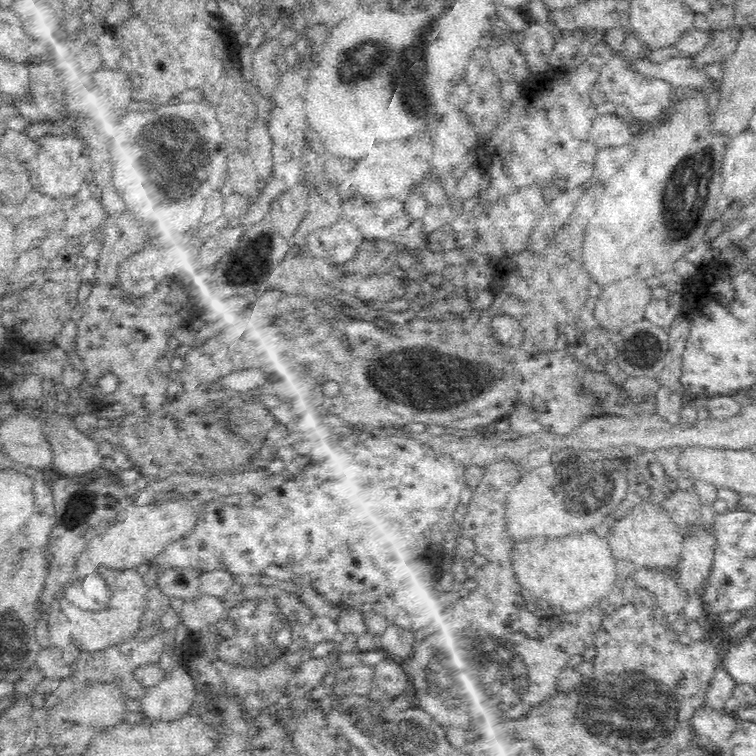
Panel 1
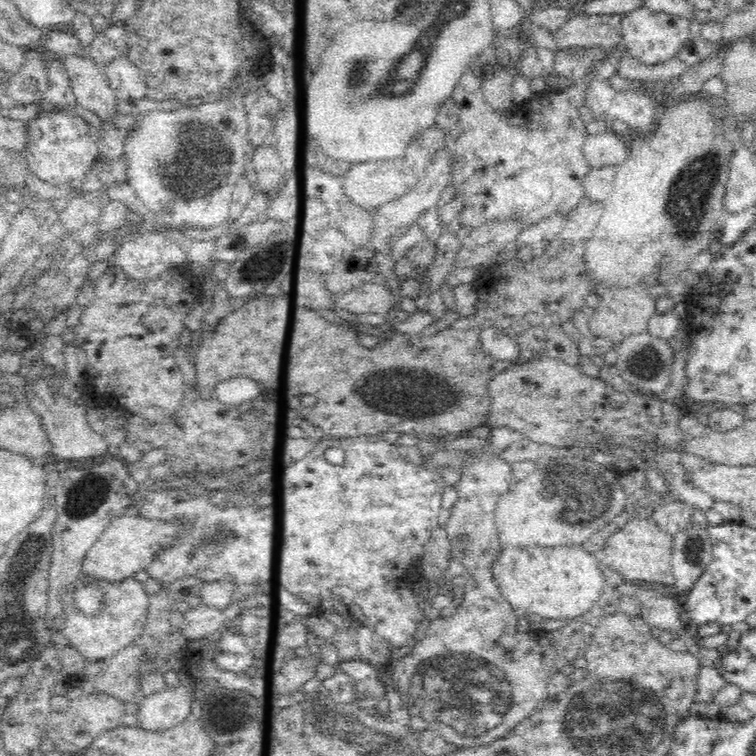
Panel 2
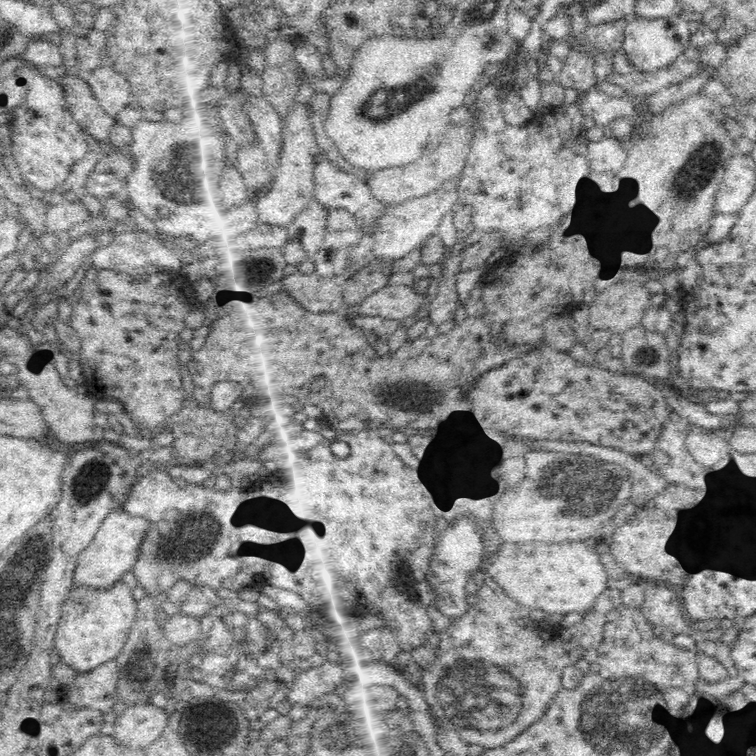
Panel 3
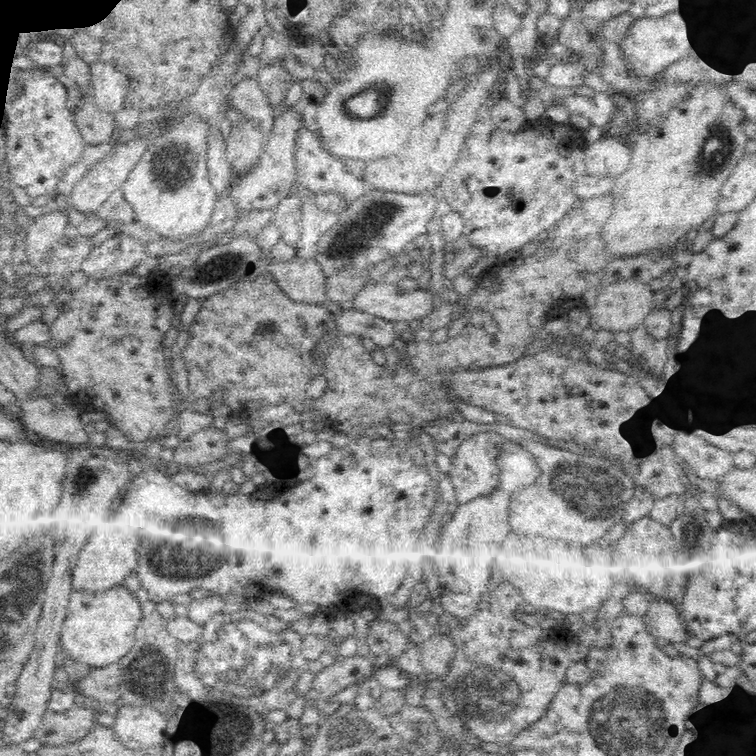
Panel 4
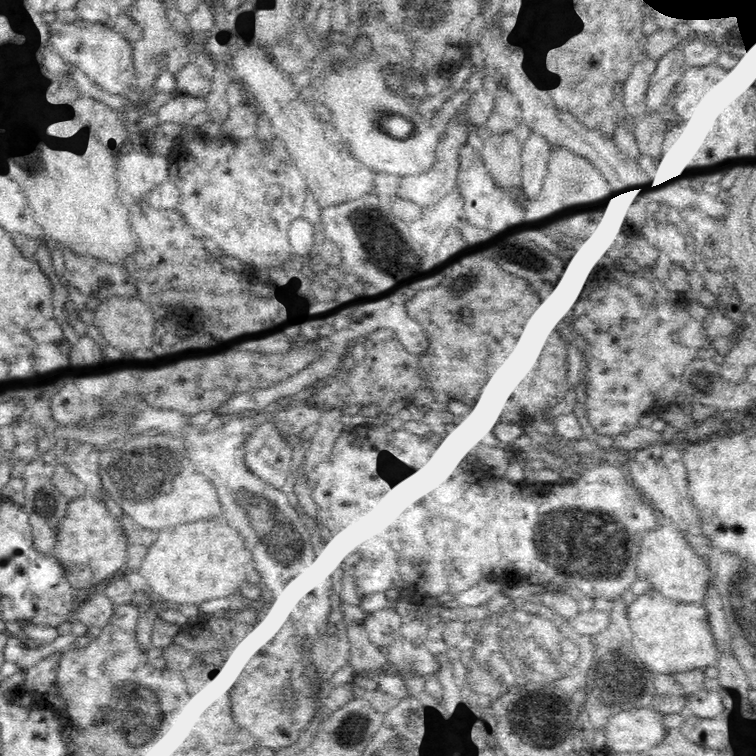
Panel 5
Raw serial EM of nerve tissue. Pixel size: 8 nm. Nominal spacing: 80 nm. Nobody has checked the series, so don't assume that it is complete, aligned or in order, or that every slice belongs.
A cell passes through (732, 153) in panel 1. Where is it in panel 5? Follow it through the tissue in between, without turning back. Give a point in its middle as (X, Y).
(8, 208)

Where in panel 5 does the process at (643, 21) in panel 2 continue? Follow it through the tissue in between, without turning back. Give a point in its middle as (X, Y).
(105, 57)

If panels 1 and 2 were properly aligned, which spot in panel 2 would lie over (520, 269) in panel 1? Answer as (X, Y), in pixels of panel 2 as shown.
(507, 281)

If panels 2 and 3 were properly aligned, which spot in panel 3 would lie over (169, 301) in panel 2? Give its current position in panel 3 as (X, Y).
(164, 301)

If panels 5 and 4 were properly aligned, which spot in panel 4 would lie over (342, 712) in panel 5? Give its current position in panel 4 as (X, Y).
(431, 712)

